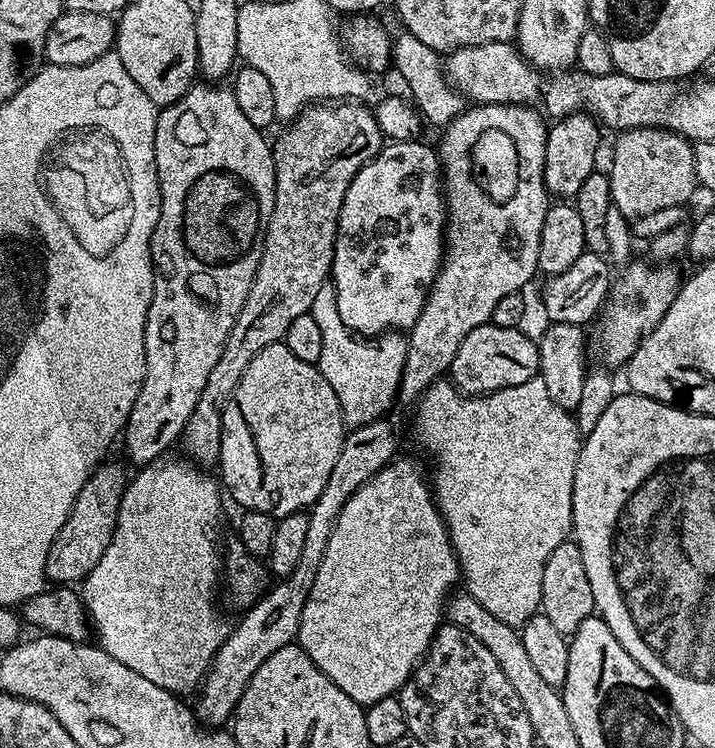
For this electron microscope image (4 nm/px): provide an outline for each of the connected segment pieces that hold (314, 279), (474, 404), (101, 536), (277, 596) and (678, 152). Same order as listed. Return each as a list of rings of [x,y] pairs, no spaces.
[[[317,102],[297,112],[291,120],[283,125],[277,140],[271,141],[274,158],[274,174],[276,189],[274,190],[274,210],[270,214],[270,222],[266,230],[266,238],[262,246],[262,258],[258,262],[258,270],[254,274],[254,282],[250,286],[250,294],[246,294],[246,302],[234,322],[234,330],[230,330],[230,338],[226,338],[226,346],[210,370],[210,379],[206,381],[206,390],[198,398],[198,406],[194,406],[194,414],[190,414],[190,422],[186,422],[182,445],[189,457],[197,465],[219,465],[220,439],[222,438],[222,418],[224,409],[231,401],[234,386],[246,374],[246,366],[258,350],[266,350],[266,346],[283,341],[290,322],[301,314],[311,312],[314,297],[318,290],[329,283],[332,270],[332,255],[336,244],[338,218],[342,210],[342,202],[346,198],[346,190],[350,190],[350,182],[354,182],[354,174],[362,170],[375,156],[380,154],[382,137],[376,121],[375,111],[367,108],[364,102]]]
[[[539,374],[534,378],[530,378],[530,382],[522,382],[522,386],[510,386],[509,388],[503,388],[497,392],[486,392],[482,396],[470,396],[460,391],[455,384],[449,382],[447,379],[441,378],[436,381],[435,384],[428,387],[432,391],[432,398],[426,397],[426,402],[418,402],[422,405],[422,410],[414,410],[414,420],[416,420],[416,436],[420,439],[420,444],[429,452],[430,455],[436,456],[436,469],[430,472],[430,487],[432,489],[432,495],[435,499],[437,508],[440,509],[440,516],[444,519],[444,525],[448,528],[448,537],[452,539],[452,545],[456,551],[456,557],[460,563],[460,575],[462,577],[463,587],[474,598],[478,598],[478,602],[482,602],[482,606],[486,606],[486,610],[490,610],[490,614],[494,614],[494,618],[500,619],[502,622],[506,622],[511,628],[519,629],[526,623],[529,618],[537,615],[541,611],[540,599],[542,598],[542,570],[546,570],[546,558],[550,558],[550,554],[554,550],[554,546],[558,546],[562,541],[569,539],[572,532],[572,491],[574,490],[574,470],[578,466],[578,458],[580,457],[580,446],[582,443],[582,428],[576,425],[576,420],[571,411],[562,406],[558,406],[558,402],[554,402],[554,398],[550,398],[550,394],[546,390],[546,382],[542,382],[542,378]]]
[[[111,460],[101,463],[78,492],[74,506],[62,524],[58,537],[51,543],[47,554],[46,578],[54,584],[75,584],[83,581],[90,570],[98,564],[106,546],[113,538],[117,524],[117,512],[127,487],[128,474]]]
[[[385,414],[374,422],[355,425],[345,435],[342,451],[338,453],[338,462],[334,462],[334,470],[330,470],[330,478],[326,478],[322,494],[318,494],[311,508],[307,509],[306,539],[302,545],[302,554],[298,558],[298,566],[294,566],[288,576],[277,579],[276,585],[273,588],[271,585],[260,599],[245,611],[248,613],[234,624],[199,685],[200,701],[194,704],[194,711],[201,724],[227,725],[250,678],[254,678],[254,670],[258,670],[258,666],[262,666],[262,662],[266,662],[266,658],[270,658],[274,650],[282,650],[282,646],[293,643],[299,637],[302,606],[306,606],[306,598],[310,598],[310,586],[314,586],[318,566],[322,566],[322,558],[326,554],[326,542],[330,542],[330,534],[334,534],[334,526],[338,522],[338,514],[342,514],[342,506],[346,506],[353,494],[366,481],[374,478],[378,470],[397,459],[400,424],[390,417],[391,415]]]
[[[632,128],[628,132],[619,133],[615,138],[617,140],[612,148],[612,169],[607,169],[606,175],[610,182],[612,207],[617,213],[620,211],[627,218],[635,218],[654,214],[654,210],[663,210],[666,206],[687,205],[692,191],[697,191],[698,188],[694,148],[689,141],[666,128]]]

